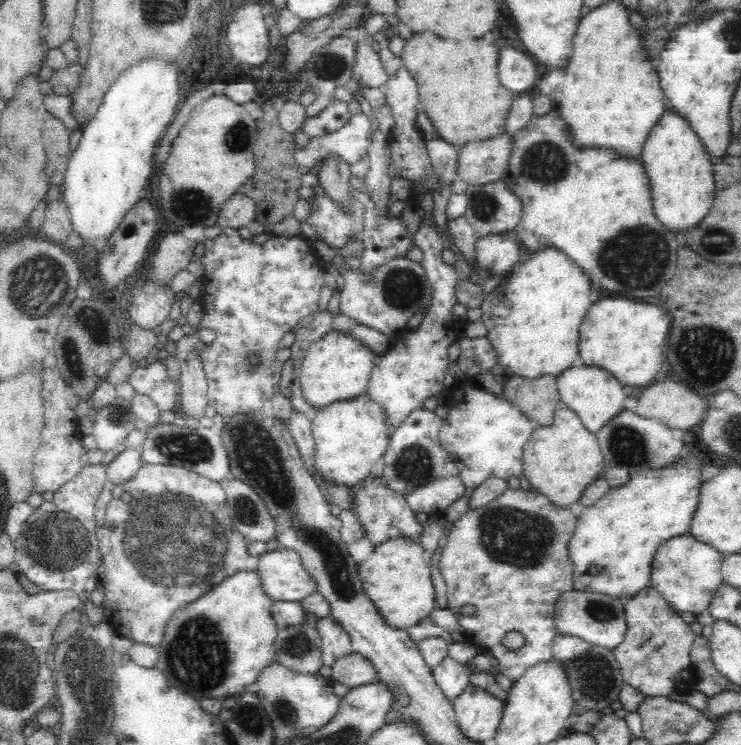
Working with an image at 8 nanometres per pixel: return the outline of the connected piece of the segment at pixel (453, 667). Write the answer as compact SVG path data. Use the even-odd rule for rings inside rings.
M449 656L438 666L433 667L431 671L437 685L451 703L456 702L470 686L470 674L467 666L463 666Z

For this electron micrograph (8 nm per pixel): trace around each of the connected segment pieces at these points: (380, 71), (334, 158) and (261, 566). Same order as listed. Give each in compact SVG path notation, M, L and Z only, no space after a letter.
M360 35L356 46L358 49L355 64L357 64L356 69L360 74L362 86L384 89L389 74L383 69L377 53L370 47L369 38Z
M332 151L328 153L321 161L320 172L317 175L322 186L326 187L328 193L338 199L338 201L347 201L350 196L350 178L351 164L342 157L342 155Z
M286 547L260 554L256 573L264 596L273 602L299 601L315 590L298 553Z

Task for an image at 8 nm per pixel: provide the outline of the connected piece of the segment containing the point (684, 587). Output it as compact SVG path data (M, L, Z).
M690 535L662 543L654 555L650 567L649 587L663 598L674 612L702 614L714 601L714 596L725 582L722 576L724 556L706 544L696 542Z

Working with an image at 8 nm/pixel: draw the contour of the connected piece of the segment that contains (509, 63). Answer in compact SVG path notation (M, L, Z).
M512 46L498 48L498 82L506 90L514 94L533 90L539 78L532 58L525 50L514 50Z

